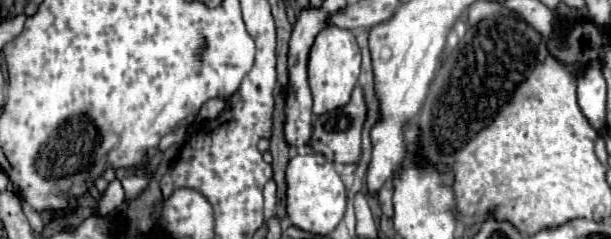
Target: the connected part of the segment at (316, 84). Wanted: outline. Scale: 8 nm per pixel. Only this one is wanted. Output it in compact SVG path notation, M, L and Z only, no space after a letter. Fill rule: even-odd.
M335 26L323 28L311 46L309 62L307 62L309 86L311 86L311 94L313 94L313 112L325 114L325 112L331 112L331 110L347 104L347 100L351 98L351 92L357 84L359 68L361 68L361 52L359 52L353 32L335 28Z

